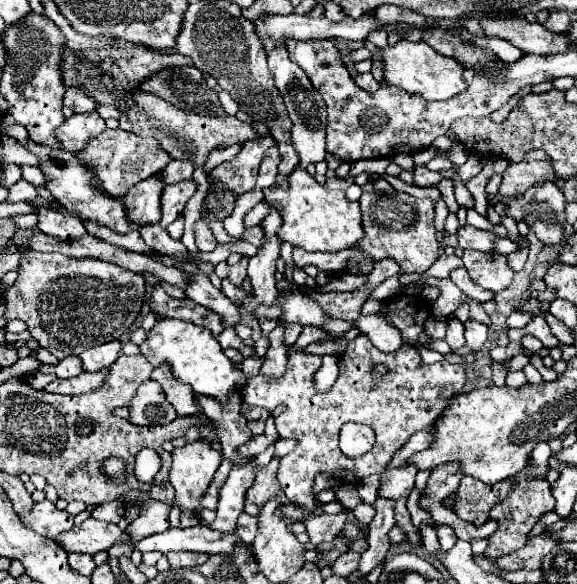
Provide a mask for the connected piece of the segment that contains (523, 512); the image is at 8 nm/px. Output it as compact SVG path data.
M529 459L529 463L515 475L513 479L513 491L509 491L509 495L497 503L497 507L493 507L489 511L489 519L497 521L497 531L489 537L489 547L485 549L485 557L489 559L497 559L501 555L507 555L511 551L517 551L521 547L525 547L527 539L529 539L529 531L533 529L533 525L539 521L539 517L547 511L553 511L555 507L555 499L551 495L551 485L547 483L547 479L537 479L533 477L531 471L533 461Z

